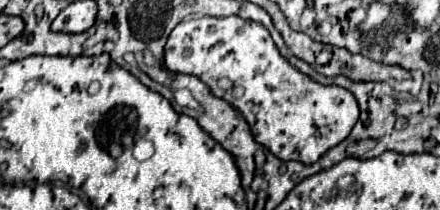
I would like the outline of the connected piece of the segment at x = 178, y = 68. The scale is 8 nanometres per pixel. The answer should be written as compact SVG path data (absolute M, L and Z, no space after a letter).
M203 16L199 20L179 22L165 44L165 66L173 74L195 74L199 80L203 80L217 98L227 100L243 114L243 118L249 122L253 130L255 140L261 146L269 148L281 160L297 160L307 166L317 162L329 148L345 140L355 122L359 120L359 106L349 90L341 86L321 86L313 82L309 76L295 70L279 54L265 26L251 20L243 20L239 16Z

